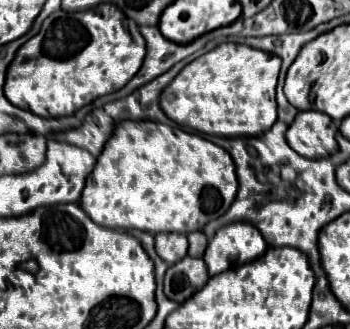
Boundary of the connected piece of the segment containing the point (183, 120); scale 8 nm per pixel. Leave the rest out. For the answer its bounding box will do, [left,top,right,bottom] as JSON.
[159,44,281,136]

